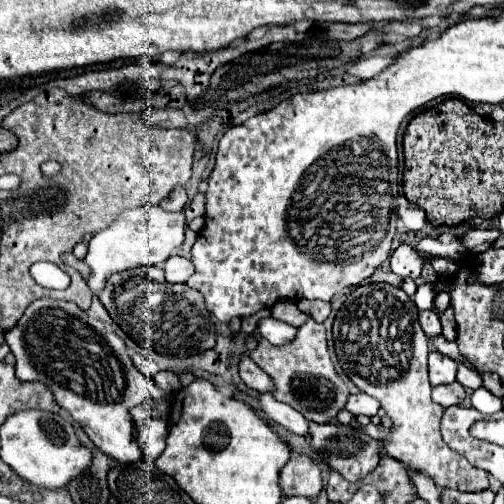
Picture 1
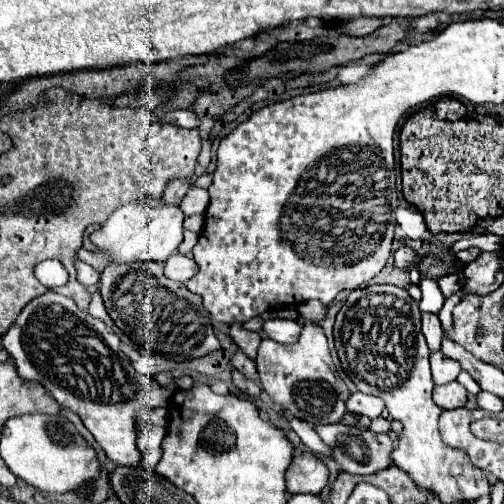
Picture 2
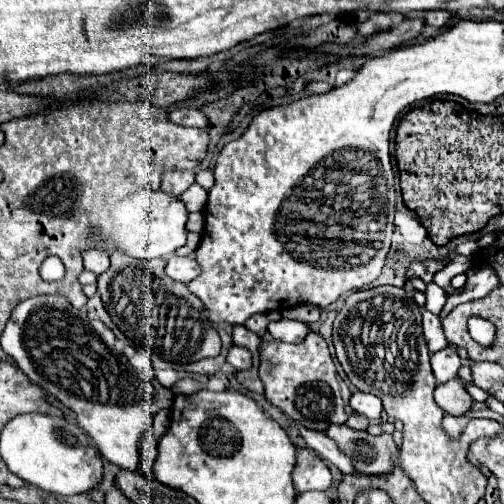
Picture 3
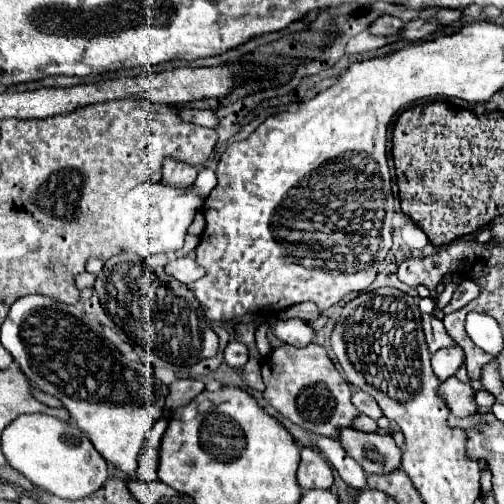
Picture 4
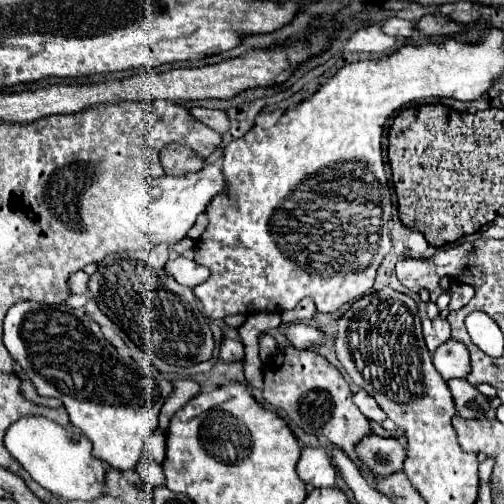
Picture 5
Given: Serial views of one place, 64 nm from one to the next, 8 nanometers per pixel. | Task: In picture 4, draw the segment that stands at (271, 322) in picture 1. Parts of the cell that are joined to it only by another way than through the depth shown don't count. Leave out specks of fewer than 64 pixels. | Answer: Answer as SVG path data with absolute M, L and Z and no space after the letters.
M298 318L278 320L272 326L272 332L276 338L280 338L282 342L288 342L292 346L304 346L304 344L310 344L314 340L312 326L304 320L298 320Z

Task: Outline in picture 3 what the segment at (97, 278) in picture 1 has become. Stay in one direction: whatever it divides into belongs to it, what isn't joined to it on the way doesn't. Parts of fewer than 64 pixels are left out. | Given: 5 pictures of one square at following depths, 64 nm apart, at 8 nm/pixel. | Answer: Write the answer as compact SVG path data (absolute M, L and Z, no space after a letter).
M144 188L128 196L128 200L118 206L112 240L116 242L116 248L128 256L140 260L150 260L150 258L170 260L176 248L180 248L186 242L186 230L184 230L186 220L188 212L180 198L168 196L162 190L152 192Z

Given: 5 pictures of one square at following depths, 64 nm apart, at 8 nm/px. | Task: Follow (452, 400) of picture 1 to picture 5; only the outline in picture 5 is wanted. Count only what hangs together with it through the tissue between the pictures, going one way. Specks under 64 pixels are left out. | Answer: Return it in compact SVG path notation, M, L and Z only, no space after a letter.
M464 378L448 380L448 388L452 392L452 398L454 398L454 404L456 404L456 412L462 418L480 418L490 408L486 396L482 396Z

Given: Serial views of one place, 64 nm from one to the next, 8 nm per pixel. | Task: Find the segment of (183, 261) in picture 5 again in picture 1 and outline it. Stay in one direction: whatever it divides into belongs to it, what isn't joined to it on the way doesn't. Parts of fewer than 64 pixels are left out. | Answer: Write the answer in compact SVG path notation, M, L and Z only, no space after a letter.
M170 256L166 260L166 268L164 270L166 270L166 280L170 284L186 282L192 276L192 272L194 272L192 262L188 258L184 258L184 256Z

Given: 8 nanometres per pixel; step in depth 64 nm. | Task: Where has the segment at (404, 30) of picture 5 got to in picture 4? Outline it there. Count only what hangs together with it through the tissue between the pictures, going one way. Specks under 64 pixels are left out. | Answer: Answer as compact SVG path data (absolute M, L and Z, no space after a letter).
M380 16L368 26L368 32L370 34L380 34L380 36L396 36L402 28L404 28L404 22L400 18L396 18L396 16Z

